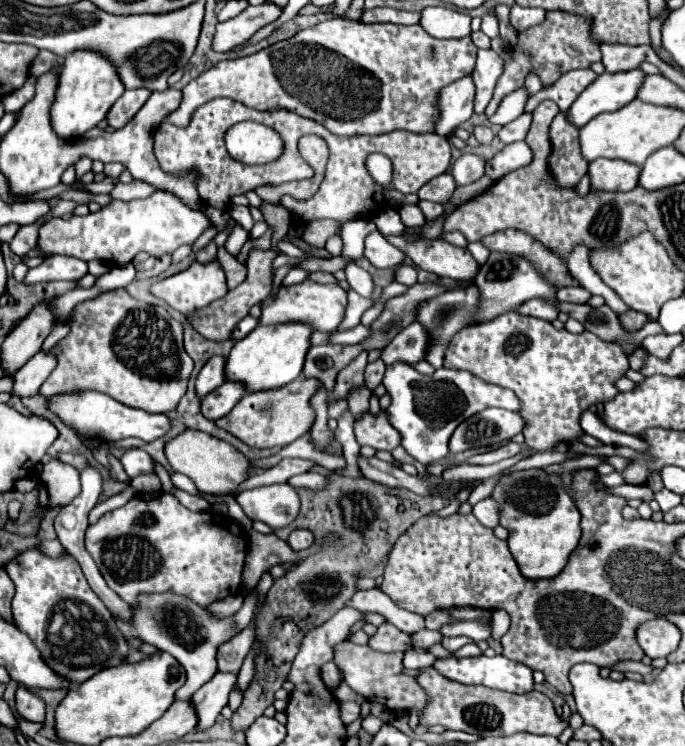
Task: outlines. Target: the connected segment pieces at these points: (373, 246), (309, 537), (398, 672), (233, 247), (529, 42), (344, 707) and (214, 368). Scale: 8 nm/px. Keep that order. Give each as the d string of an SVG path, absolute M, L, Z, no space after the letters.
M373 231L365 237L365 251L363 255L369 259L369 263L377 269L385 267L397 267L403 263L405 253L391 243L385 241L385 237L379 231Z
M295 529L289 535L289 547L293 551L303 551L303 549L309 549L311 545L313 545L313 533L309 529Z
M343 641L335 647L335 659L333 659L345 673L345 683L359 693L361 697L365 697L371 703L381 703L385 705L391 713L409 713L417 711L417 715L421 715L423 709L429 705L429 697L423 691L423 687L417 683L415 677L405 675L405 667L403 667L403 653L381 653L375 651L371 647L361 647L355 645L351 641Z
M236 223L224 246L231 255L236 256L248 238L249 233Z
M549 11L545 15L543 23L519 33L517 45L513 47L513 57L503 67L503 73L495 87L495 95L493 95L485 115L491 117L497 111L497 107L505 95L521 89L521 85L525 83L525 77L531 70L539 74L543 87L549 87L563 73L573 71L573 69L587 69L587 67L591 67L591 63L597 63L597 61L601 61L601 51L599 51L599 43L591 37L591 19L587 19L583 15L567 13L567 11Z
M339 701L339 711L341 711L341 721L343 725L351 725L355 719L359 719L359 703L357 701Z
M213 355L203 365L203 369L199 371L197 381L195 381L195 389L197 389L199 397L205 397L207 393L217 389L225 381L225 361L227 359L221 357L221 355Z

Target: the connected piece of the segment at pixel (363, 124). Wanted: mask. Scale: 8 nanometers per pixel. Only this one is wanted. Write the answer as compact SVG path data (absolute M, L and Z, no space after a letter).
M337 17L303 29L295 37L279 41L255 55L217 63L183 89L181 107L165 121L185 127L197 107L211 99L227 97L257 111L293 111L301 117L325 125L335 135L381 135L397 129L411 133L429 133L433 131L433 121L437 115L437 91L469 75L475 67L475 59L477 47L473 45L471 37L449 41L433 39L421 25L365 25L361 21Z

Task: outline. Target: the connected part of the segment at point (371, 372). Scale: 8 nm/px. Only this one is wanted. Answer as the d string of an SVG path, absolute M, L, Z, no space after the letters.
M381 359L375 361L375 363L369 363L367 369L365 369L365 385L367 385L371 391L375 391L375 387L381 385L383 375L385 375L385 365L381 363Z

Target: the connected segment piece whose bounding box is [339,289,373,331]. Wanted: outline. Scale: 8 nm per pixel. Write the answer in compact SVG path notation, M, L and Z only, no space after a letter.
M353 289L347 291L347 309L345 309L345 317L339 325L339 331L347 331L349 327L357 327L361 323L361 315L373 305L373 299L361 297L359 293L355 293Z

